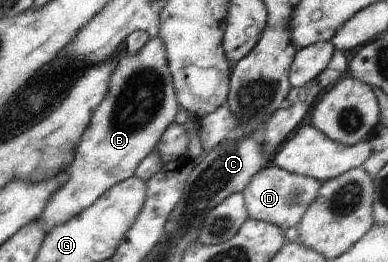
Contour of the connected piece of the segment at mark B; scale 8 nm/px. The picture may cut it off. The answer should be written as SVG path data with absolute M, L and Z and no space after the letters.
M151 38L135 54L123 57L114 67L109 89L93 112L73 163L67 167L70 180L62 185L44 207L38 222L46 231L69 221L86 207L93 205L108 189L134 176L143 159L155 151L157 143L179 111L174 83L166 58L163 40Z

